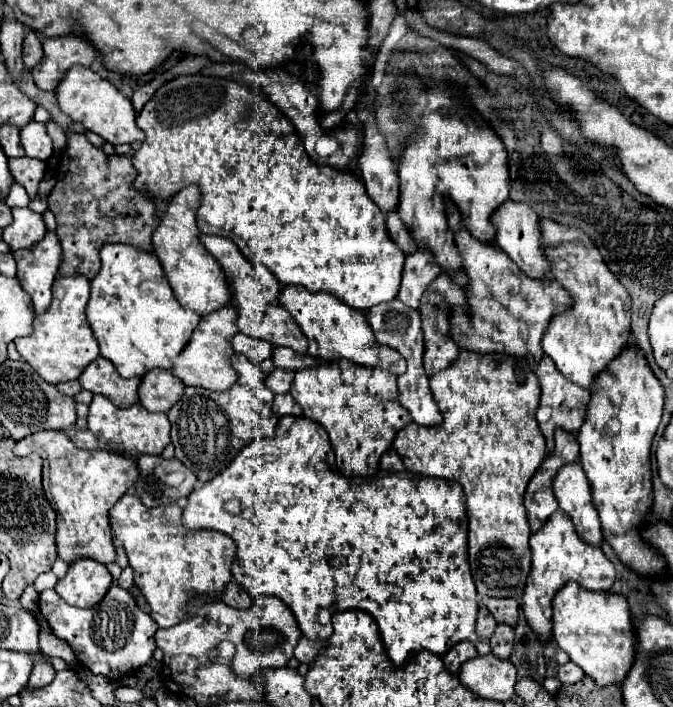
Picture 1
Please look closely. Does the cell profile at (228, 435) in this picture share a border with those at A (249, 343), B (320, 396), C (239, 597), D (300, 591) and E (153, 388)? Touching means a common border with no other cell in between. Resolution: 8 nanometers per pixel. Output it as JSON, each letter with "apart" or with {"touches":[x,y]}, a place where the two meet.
{"A":{"touches":[252,362]},"B":"apart","C":"apart","D":{"touches":[241,450]},"E":{"touches":[177,400]}}

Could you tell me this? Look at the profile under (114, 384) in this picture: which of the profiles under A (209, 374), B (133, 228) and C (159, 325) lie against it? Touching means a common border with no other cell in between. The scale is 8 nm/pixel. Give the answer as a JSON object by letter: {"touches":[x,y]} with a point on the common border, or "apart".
{"A":"apart","B":"apart","C":{"touches":[117,371]}}

